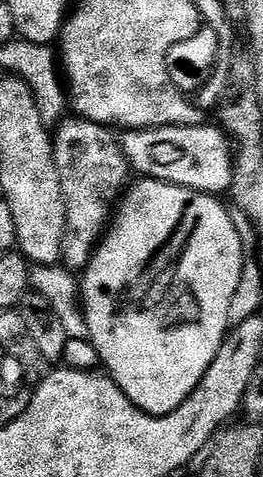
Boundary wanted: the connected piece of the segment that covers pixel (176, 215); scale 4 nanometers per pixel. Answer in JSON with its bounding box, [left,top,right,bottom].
[79,179,245,417]

